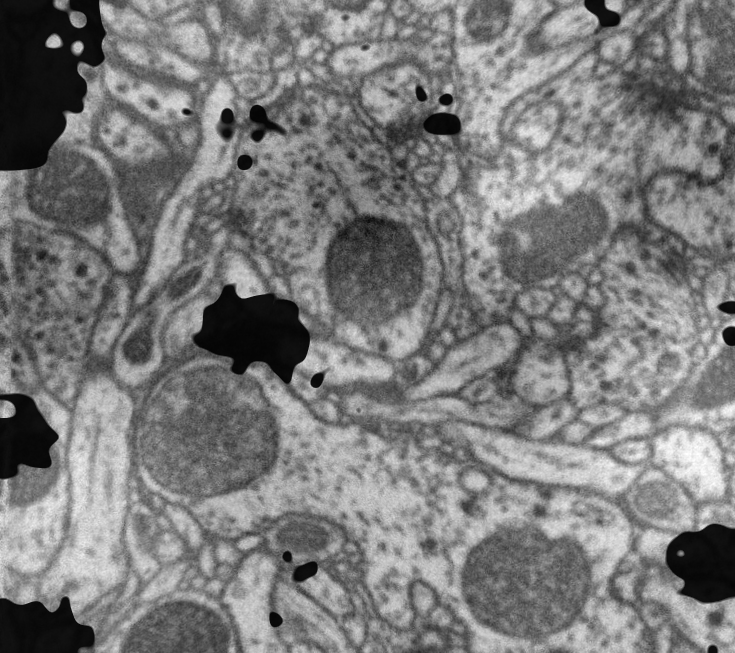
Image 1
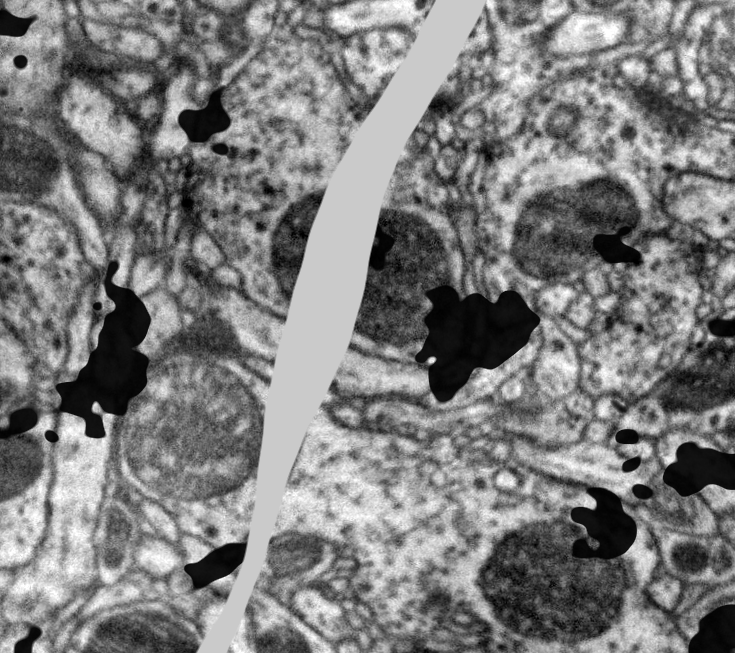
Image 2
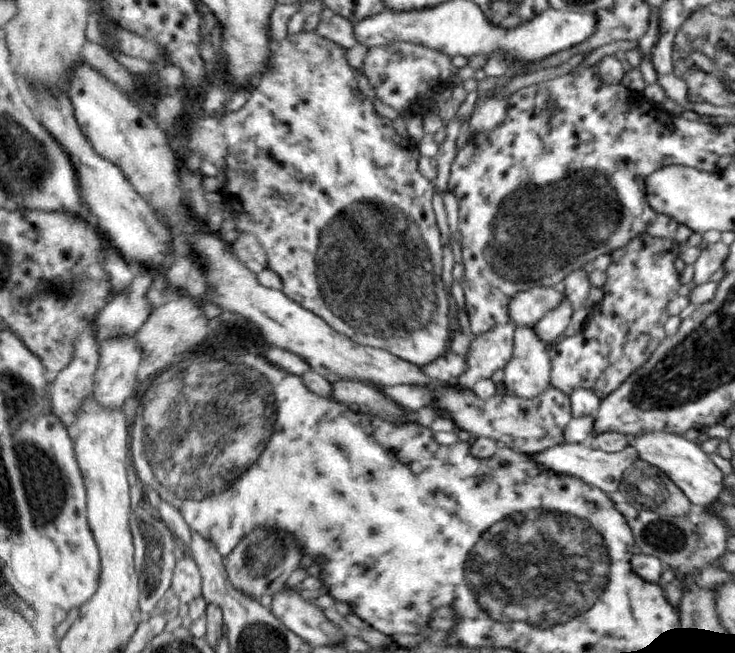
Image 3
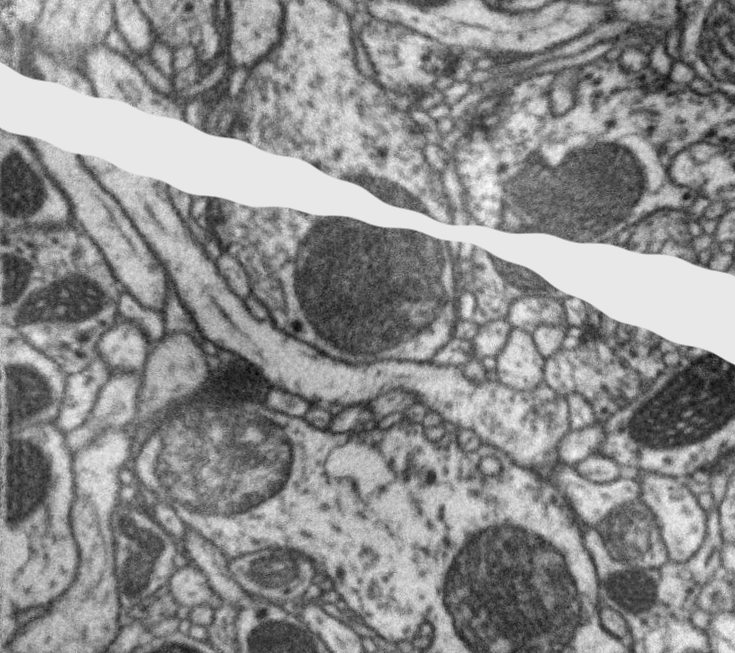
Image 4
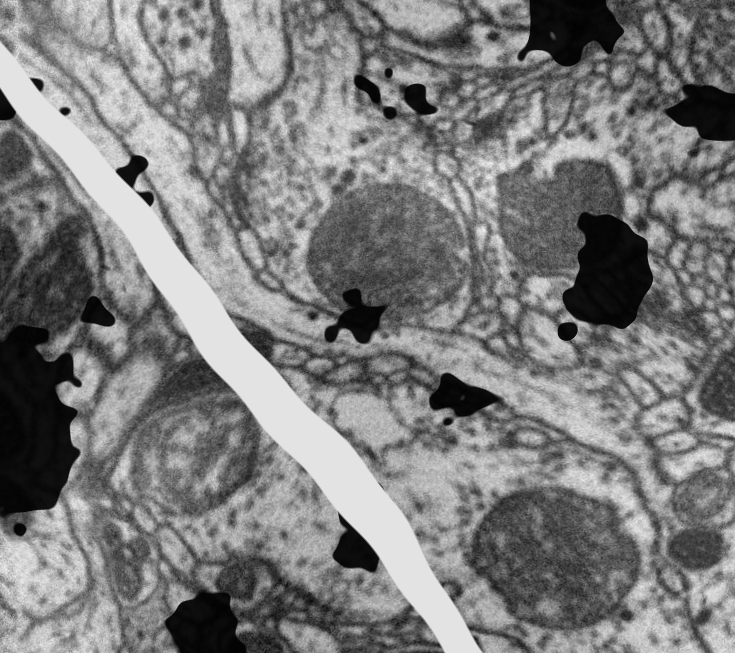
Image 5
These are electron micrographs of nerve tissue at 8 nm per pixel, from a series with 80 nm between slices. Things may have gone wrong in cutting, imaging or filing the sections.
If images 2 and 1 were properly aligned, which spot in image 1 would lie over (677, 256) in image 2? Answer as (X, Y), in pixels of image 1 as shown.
(660, 267)

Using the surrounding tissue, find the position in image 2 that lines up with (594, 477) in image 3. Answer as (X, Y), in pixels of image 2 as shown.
(619, 486)

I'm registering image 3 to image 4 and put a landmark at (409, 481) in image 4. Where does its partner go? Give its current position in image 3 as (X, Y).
(416, 474)

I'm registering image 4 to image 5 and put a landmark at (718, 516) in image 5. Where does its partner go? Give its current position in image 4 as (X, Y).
(648, 558)

